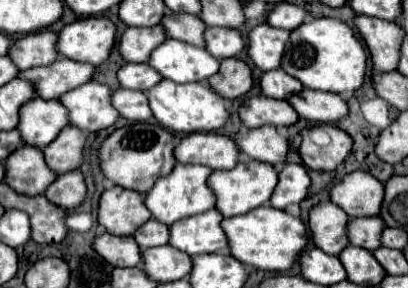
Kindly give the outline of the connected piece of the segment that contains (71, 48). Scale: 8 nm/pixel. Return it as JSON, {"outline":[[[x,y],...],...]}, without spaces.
{"outline":[[[104,16],[78,18],[58,32],[56,50],[76,62],[100,66],[114,46],[116,26]]]}

